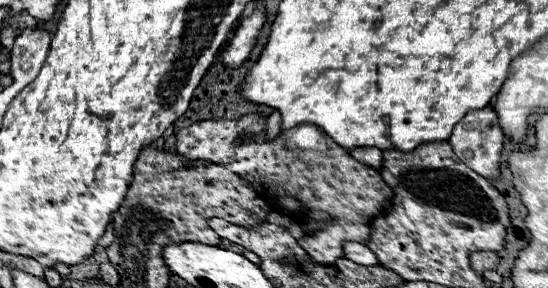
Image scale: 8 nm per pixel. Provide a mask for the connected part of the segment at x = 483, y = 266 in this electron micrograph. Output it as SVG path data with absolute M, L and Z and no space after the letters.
M474 252L470 256L470 264L474 268L474 272L486 272L486 270L494 270L498 266L498 254L496 252Z

